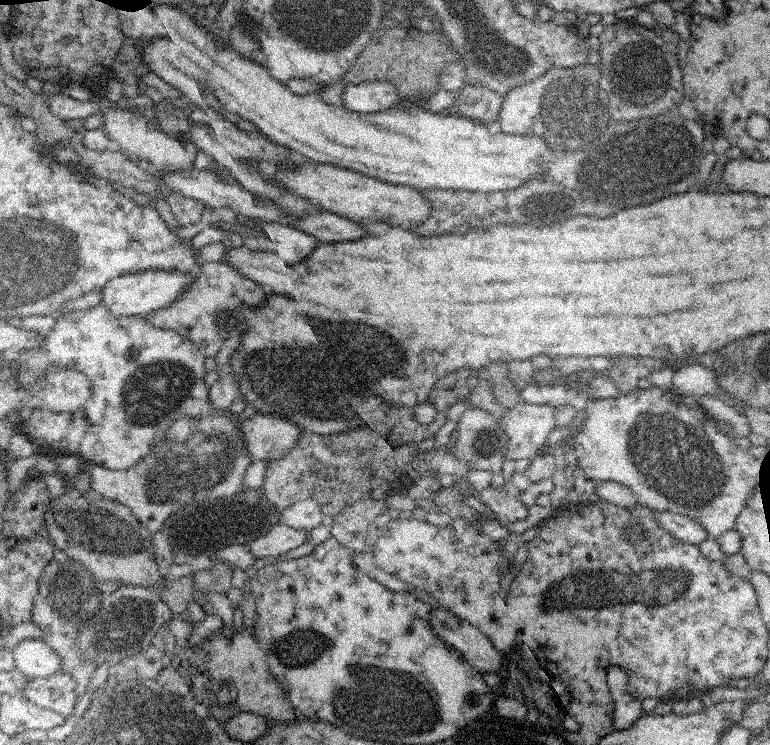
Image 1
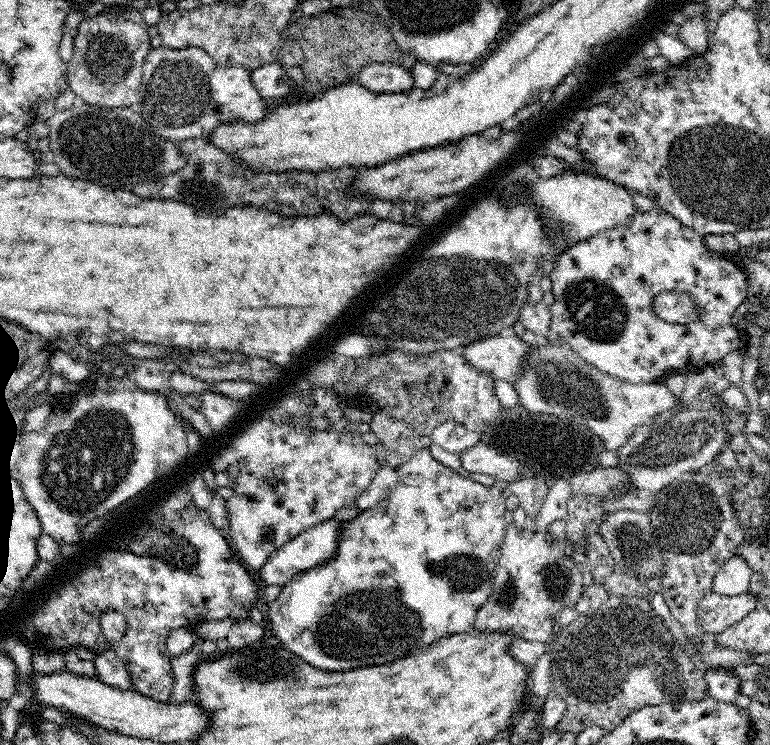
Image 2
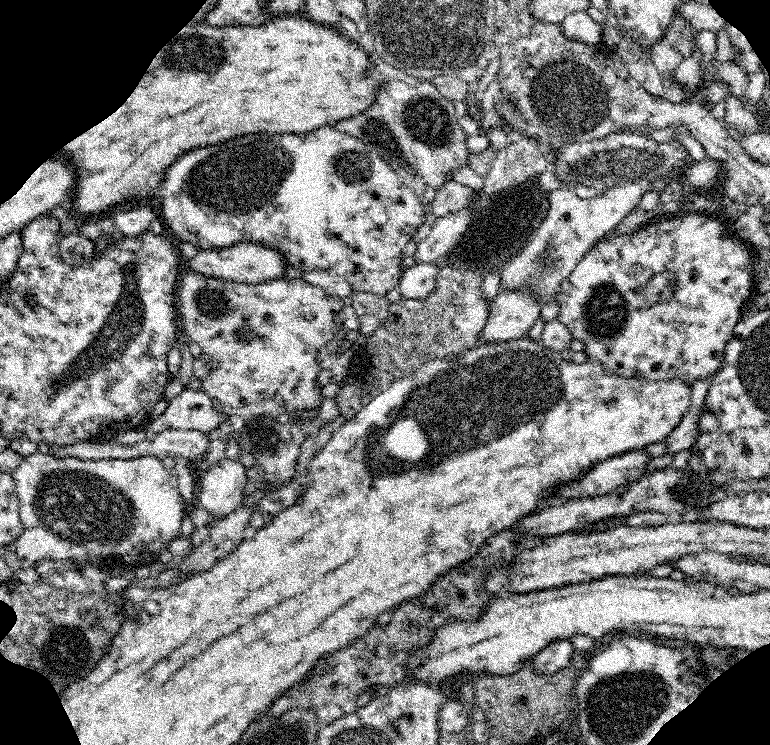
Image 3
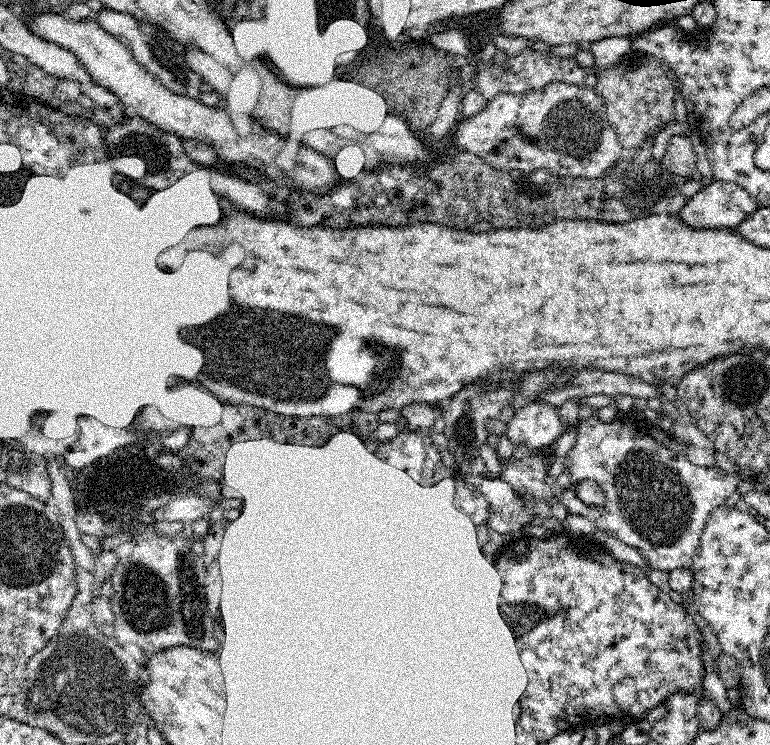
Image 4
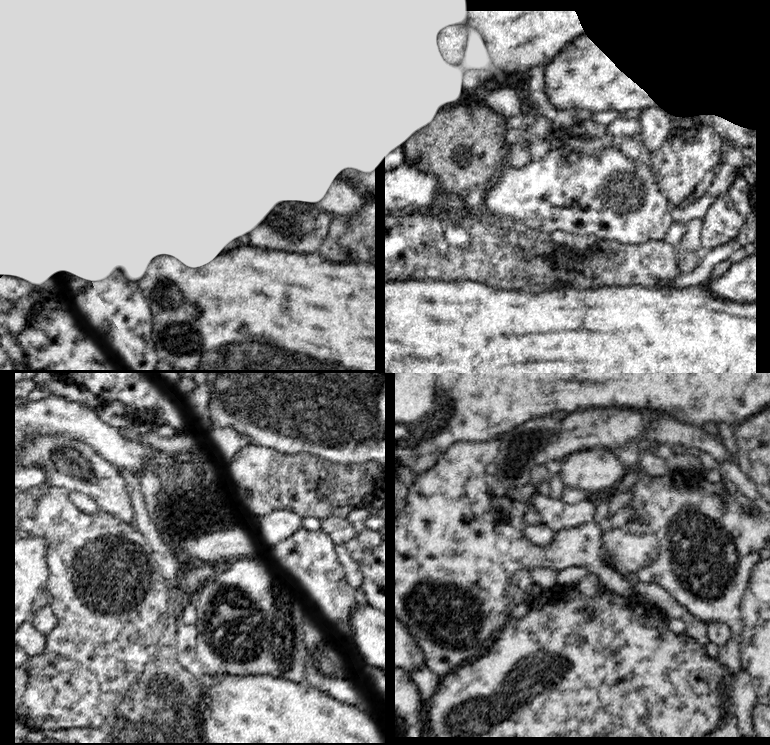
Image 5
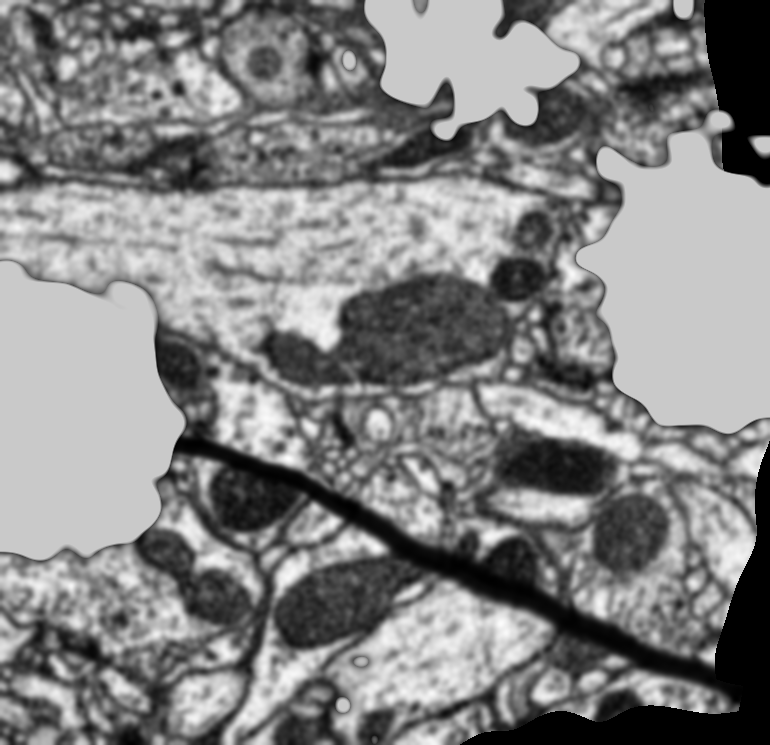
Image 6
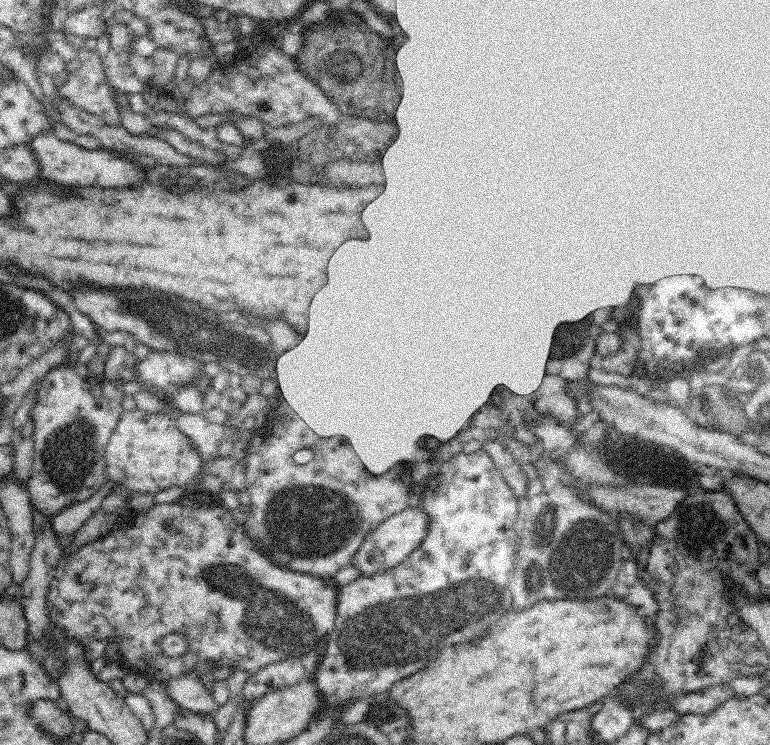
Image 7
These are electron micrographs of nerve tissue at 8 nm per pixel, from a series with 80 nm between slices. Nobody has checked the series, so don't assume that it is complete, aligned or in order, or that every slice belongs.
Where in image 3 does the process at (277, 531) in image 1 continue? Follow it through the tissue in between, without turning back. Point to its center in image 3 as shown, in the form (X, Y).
(447, 230)

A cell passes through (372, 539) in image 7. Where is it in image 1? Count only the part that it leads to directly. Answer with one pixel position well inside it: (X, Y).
(479, 651)

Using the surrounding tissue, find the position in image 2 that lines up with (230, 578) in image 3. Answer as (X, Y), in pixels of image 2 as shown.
(168, 320)

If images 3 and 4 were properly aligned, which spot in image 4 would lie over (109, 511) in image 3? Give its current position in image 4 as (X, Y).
(635, 476)

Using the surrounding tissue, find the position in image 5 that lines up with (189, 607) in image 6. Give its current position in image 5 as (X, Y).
(493, 728)

